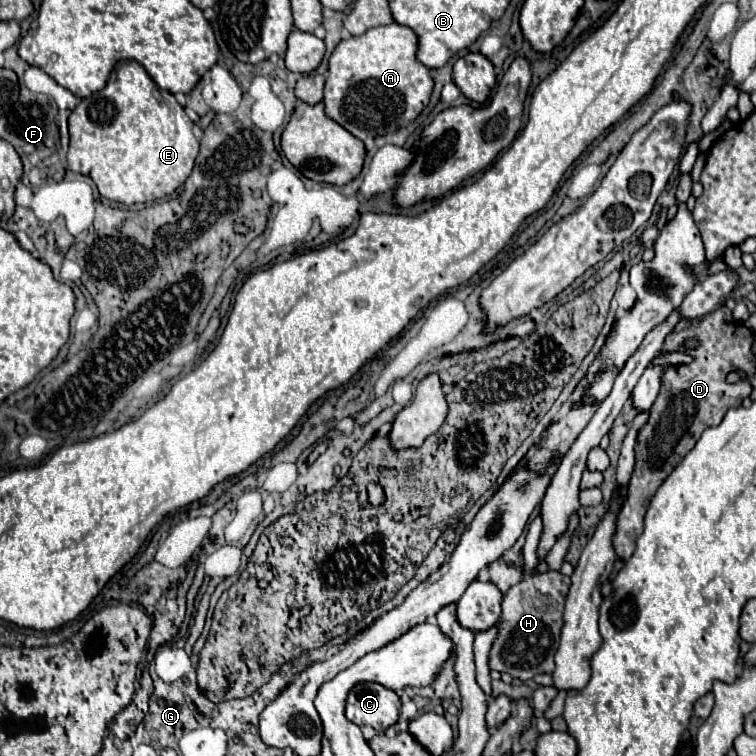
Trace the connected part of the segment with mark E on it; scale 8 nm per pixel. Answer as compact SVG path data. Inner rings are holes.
M135 60L119 62L111 72L107 86L95 92L89 100L81 100L75 106L68 119L68 129L71 134L67 154L69 168L89 176L103 198L129 206L137 202L153 202L175 192L191 174L199 154L199 140L193 134L193 122L185 110L179 106L173 94L165 92L163 96L145 68Z

